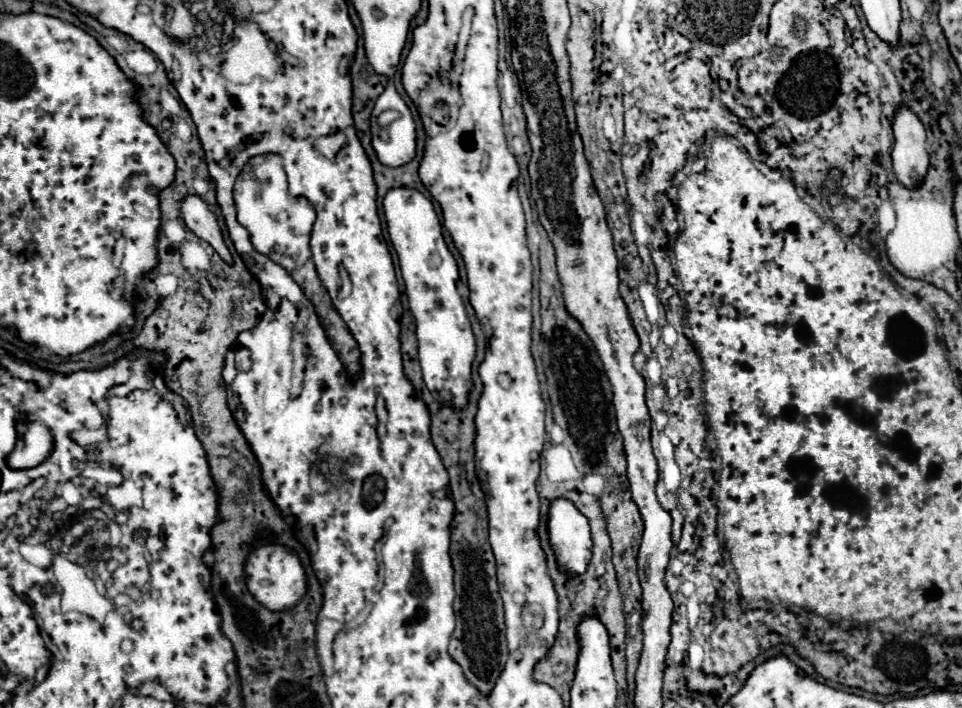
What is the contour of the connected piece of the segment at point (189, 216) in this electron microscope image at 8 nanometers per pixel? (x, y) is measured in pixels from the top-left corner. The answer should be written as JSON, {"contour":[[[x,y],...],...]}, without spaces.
{"contour":[[[186,195],[180,201],[180,211],[182,211],[182,219],[184,219],[186,227],[200,239],[208,241],[220,253],[220,257],[224,261],[232,263],[232,257],[222,241],[222,233],[220,233],[216,215],[210,211],[208,203],[198,195]]]}

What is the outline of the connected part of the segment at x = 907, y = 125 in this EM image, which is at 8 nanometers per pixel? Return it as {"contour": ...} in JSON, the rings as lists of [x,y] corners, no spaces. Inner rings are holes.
{"contour":[[[900,105],[892,119],[894,145],[892,161],[898,181],[906,187],[916,187],[928,169],[928,151],[926,151],[926,131],[918,115],[908,107]]]}

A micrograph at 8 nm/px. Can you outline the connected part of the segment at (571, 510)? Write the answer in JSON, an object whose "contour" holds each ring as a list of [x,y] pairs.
{"contour":[[[558,497],[558,499],[550,501],[548,539],[550,539],[550,547],[554,551],[554,557],[556,557],[558,571],[562,571],[568,577],[582,575],[584,567],[588,567],[588,559],[592,559],[592,537],[588,531],[588,519],[584,519],[584,515],[580,515],[578,507],[570,499]]]}

